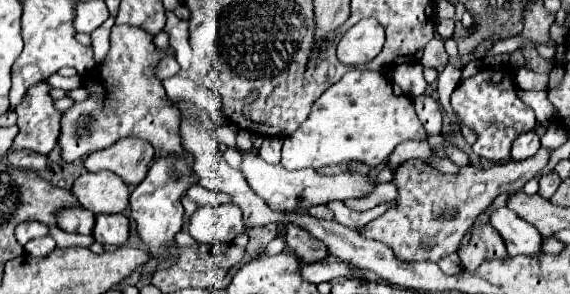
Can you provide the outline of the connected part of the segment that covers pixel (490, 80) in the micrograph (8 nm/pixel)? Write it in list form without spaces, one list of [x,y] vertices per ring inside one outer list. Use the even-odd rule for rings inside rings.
[[[481,66],[475,76],[459,82],[455,92],[451,94],[451,106],[457,116],[477,134],[473,144],[473,152],[487,160],[505,162],[511,158],[511,144],[517,136],[535,130],[535,112],[517,96],[513,66],[493,70],[493,66]]]

